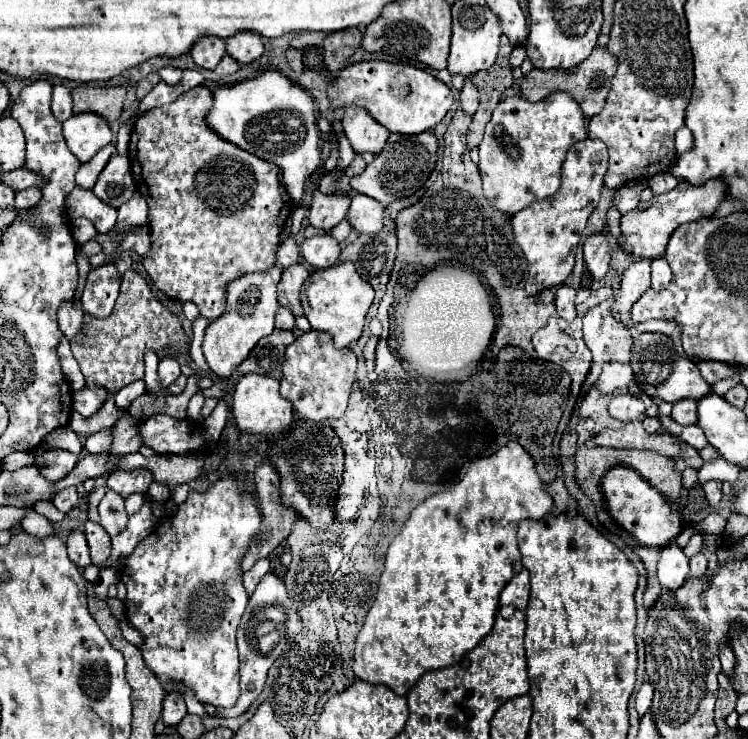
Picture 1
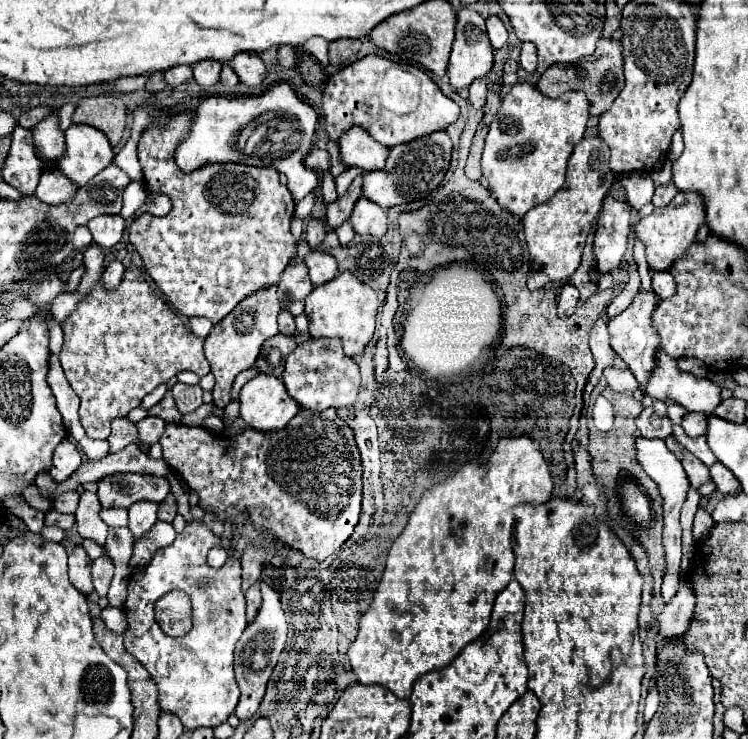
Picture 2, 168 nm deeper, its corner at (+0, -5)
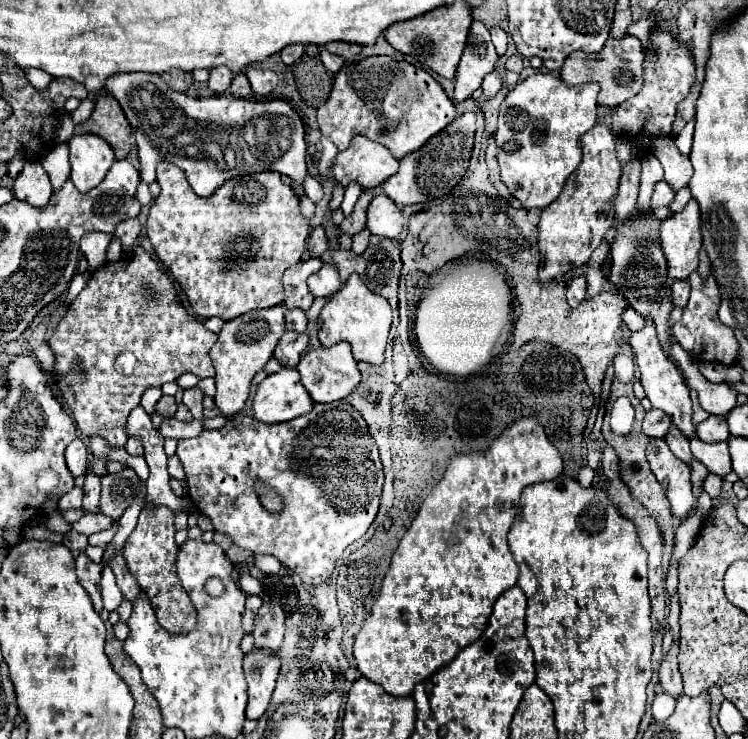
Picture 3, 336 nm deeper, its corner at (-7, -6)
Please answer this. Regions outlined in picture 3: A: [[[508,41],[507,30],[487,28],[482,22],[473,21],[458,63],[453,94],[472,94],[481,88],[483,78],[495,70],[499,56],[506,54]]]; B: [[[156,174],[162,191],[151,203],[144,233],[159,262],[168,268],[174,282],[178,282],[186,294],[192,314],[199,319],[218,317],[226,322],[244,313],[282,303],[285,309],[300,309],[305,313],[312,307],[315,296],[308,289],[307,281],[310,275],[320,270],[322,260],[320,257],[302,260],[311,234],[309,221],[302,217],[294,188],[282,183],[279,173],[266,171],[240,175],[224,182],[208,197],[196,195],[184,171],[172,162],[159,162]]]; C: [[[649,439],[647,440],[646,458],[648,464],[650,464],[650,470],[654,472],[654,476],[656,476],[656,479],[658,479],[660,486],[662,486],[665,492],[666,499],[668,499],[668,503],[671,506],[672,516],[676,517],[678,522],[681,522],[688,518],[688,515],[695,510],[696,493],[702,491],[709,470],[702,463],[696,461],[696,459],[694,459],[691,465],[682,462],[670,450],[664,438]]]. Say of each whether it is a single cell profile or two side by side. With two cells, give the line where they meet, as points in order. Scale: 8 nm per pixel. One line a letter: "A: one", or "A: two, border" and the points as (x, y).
A: two, border (489, 28), (490, 38), (498, 56)
B: two, border (302, 260), (291, 265), (283, 272), (283, 302)
C: two, border (691, 465), (690, 482), (696, 492)

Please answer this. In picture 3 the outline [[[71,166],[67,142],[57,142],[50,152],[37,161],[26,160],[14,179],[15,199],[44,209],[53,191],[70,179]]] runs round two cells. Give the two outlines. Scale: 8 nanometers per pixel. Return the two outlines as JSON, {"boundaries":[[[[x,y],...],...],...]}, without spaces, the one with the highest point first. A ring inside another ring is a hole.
{"boundaries":[[[[57,142],[50,152],[38,162],[48,173],[53,191],[57,191],[70,179],[71,166],[67,142]]],[[[26,160],[13,185],[15,199],[40,209],[47,206],[53,194],[48,173],[37,161]]]]}

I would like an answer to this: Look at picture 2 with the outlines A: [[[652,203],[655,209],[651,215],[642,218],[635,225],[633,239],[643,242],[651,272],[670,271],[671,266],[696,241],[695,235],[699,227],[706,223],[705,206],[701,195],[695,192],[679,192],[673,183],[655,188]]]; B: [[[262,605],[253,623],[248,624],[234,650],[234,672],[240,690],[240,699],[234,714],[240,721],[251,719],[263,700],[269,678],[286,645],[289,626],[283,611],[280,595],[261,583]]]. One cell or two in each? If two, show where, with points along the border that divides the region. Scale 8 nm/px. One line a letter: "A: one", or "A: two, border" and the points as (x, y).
A: two, border (679, 192), (668, 204), (655, 208)
B: one

